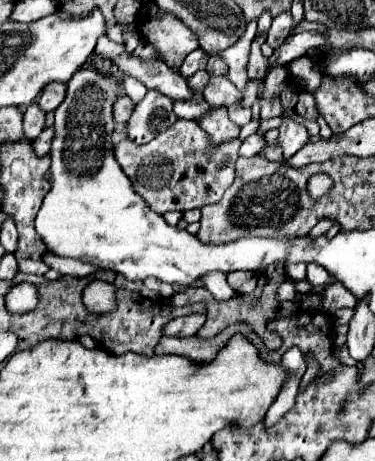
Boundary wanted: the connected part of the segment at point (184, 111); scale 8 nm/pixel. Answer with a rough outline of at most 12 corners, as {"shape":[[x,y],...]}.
{"shape":[[202,96],[172,100],[174,114],[198,120],[212,106]]}

